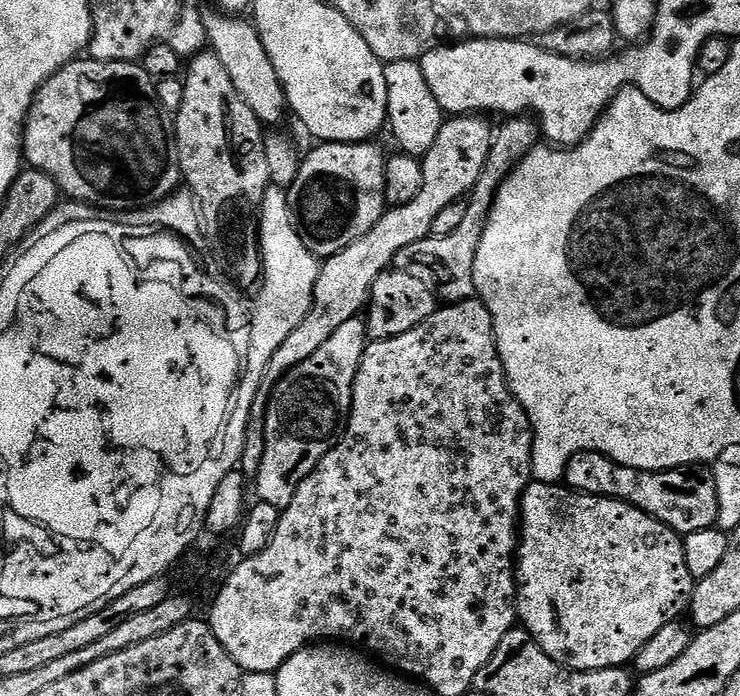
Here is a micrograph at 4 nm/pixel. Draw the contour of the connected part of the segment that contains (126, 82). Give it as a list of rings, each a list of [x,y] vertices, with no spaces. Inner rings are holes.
[[[77,58],[62,66],[54,75],[40,87],[28,116],[24,120],[24,135],[22,137],[22,156],[29,169],[36,169],[44,175],[48,175],[57,184],[59,191],[69,201],[91,205],[99,210],[113,212],[134,212],[137,208],[150,208],[153,204],[161,204],[181,187],[182,177],[180,174],[180,163],[178,162],[178,150],[176,149],[176,129],[173,117],[158,102],[156,93],[157,81],[151,74],[141,67],[139,63],[131,60],[119,60],[118,62],[102,62],[91,58]]]

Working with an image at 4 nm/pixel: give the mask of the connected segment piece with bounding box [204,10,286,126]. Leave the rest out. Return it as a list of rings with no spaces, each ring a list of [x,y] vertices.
[[[211,11],[204,12],[204,25],[208,35],[207,47],[221,60],[222,66],[226,66],[226,74],[230,74],[234,90],[242,94],[242,102],[246,102],[246,106],[254,110],[261,125],[278,123],[283,118],[284,112],[286,116],[284,87],[278,78],[278,70],[274,70],[274,62],[270,62],[270,54],[266,54],[266,46],[262,46],[262,38],[255,23],[236,14]]]

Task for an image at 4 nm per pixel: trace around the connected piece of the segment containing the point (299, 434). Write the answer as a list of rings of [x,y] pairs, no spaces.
[[[360,316],[342,322],[330,339],[315,354],[310,354],[306,362],[294,366],[272,388],[272,400],[266,414],[266,454],[262,454],[262,466],[254,477],[254,492],[259,502],[270,502],[270,506],[285,509],[294,502],[298,486],[326,458],[326,454],[340,441],[348,428],[348,419],[352,413],[352,391],[362,362],[362,354],[369,346],[368,325]]]

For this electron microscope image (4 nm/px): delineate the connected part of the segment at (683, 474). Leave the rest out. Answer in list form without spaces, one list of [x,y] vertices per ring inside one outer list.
[[[579,452],[570,458],[564,471],[563,483],[574,492],[583,492],[585,496],[605,496],[626,502],[650,514],[668,528],[673,528],[681,537],[694,534],[694,530],[717,527],[718,486],[712,471],[703,464],[651,472],[622,466],[597,452]]]

